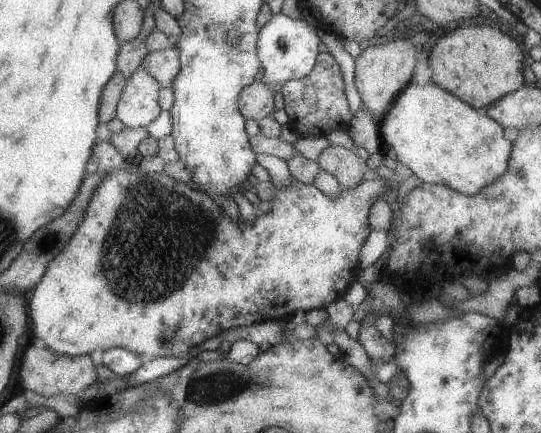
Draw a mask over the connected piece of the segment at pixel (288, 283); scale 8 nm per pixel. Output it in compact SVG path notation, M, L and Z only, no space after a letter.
M129 165L125 170L111 171L93 193L92 199L89 200L88 207L85 209L84 217L69 239L68 245L48 264L40 281L27 294L29 330L34 342L67 356L83 356L90 354L95 349L104 351L121 347L135 354L146 353L159 357L178 357L185 356L186 351L190 351L196 346L199 348L213 347L217 342L214 335L218 335L220 331L226 331L230 327L260 324L266 320L290 319L299 309L306 313L314 308L326 309L332 303L342 302L347 287L352 282L356 282L354 275L357 269L360 270L357 260L360 248L372 230L369 224L370 206L394 189L387 187L382 182L382 178L373 176L368 176L355 188L343 189L335 200L324 195L316 186L302 184L294 179L288 187L275 187L278 189L276 200L264 205L260 211L261 216L254 221L254 229L250 223L244 223L244 227L236 229L236 223L226 213L220 219L222 206L218 202L202 190L193 190L186 182L172 179L164 171L142 173L140 168L134 165Z

